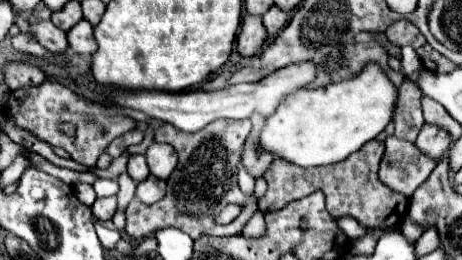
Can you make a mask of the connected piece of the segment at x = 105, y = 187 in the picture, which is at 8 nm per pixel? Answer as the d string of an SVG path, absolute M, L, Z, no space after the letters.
M97 180L93 184L97 196L115 196L119 192L119 184L117 180Z

